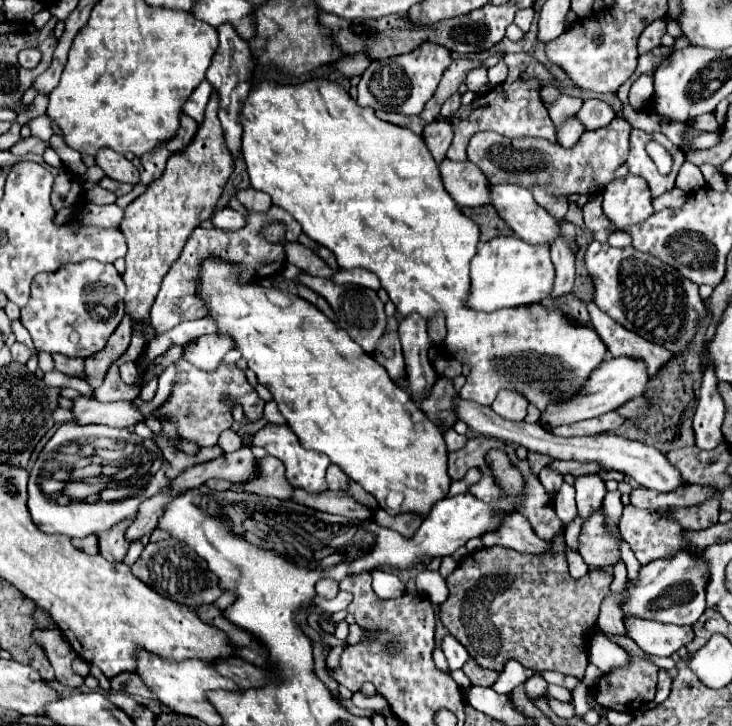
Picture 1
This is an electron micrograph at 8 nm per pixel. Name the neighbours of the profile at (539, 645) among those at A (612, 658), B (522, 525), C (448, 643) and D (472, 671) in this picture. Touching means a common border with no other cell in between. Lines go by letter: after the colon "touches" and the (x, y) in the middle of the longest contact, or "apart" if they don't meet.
A: touches (587, 647)
B: touches (516, 549)
C: touches (460, 644)
D: touches (482, 665)

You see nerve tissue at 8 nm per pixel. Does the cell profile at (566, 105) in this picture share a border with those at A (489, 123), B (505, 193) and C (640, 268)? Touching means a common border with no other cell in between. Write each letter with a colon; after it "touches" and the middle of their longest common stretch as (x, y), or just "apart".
A: touches (550, 118)
B: apart
C: apart

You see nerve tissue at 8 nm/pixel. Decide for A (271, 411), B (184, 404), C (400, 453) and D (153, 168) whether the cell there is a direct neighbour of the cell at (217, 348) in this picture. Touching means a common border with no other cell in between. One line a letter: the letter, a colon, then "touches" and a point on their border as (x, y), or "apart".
A: apart
B: touches (200, 369)
C: touches (227, 335)
D: apart

